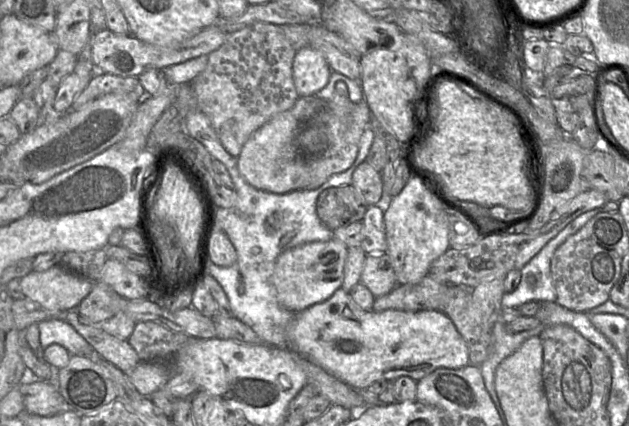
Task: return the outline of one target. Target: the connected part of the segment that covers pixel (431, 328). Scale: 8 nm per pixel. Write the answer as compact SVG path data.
M342 287L329 299L296 312L287 338L300 355L358 391L378 380L394 381L407 376L419 381L440 368L469 365L466 343L443 312L364 311Z

